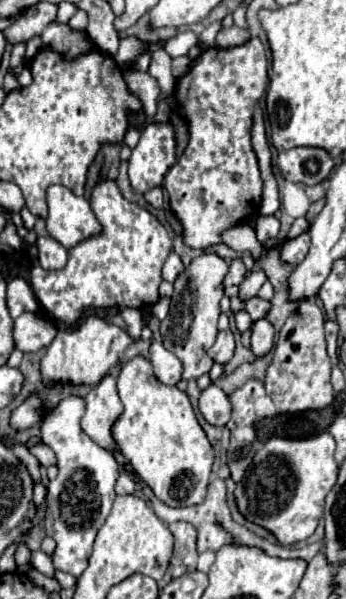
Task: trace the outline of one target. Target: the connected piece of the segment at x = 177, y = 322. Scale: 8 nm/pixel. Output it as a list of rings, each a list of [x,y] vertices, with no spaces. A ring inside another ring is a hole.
[[[203,253],[195,257],[189,267],[175,279],[171,311],[161,321],[159,331],[163,337],[165,349],[173,351],[183,363],[183,379],[199,379],[209,373],[213,359],[207,355],[207,349],[215,343],[217,337],[217,319],[219,319],[219,301],[223,297],[223,277],[227,275],[229,265],[217,253]]]

